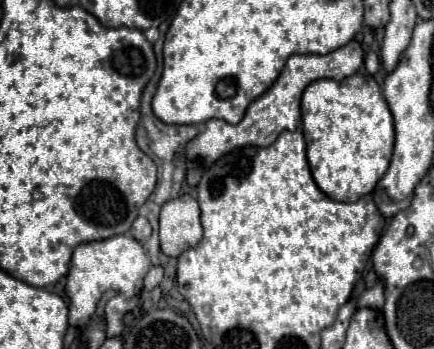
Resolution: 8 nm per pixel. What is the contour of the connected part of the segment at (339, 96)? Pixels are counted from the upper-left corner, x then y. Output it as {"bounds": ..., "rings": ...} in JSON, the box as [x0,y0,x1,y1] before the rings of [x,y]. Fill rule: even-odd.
{"bounds":[301,74,395,202],"rings":[[[353,74],[343,80],[311,82],[301,98],[301,116],[315,184],[339,202],[355,202],[371,194],[389,168],[395,142],[393,116],[373,76]]]}

